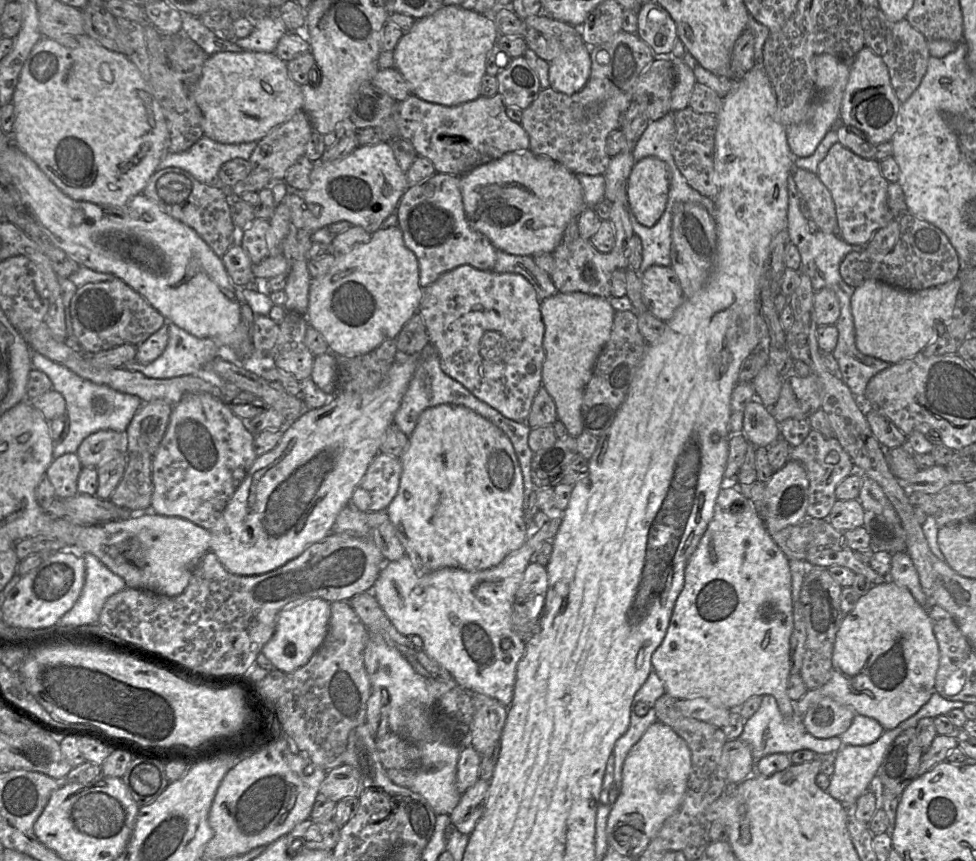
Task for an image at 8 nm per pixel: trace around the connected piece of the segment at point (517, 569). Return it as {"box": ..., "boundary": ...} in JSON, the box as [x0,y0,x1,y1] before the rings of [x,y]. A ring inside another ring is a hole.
{"box":[371,513,561,707],"boundary":[[[554,513],[550,523],[541,529],[532,530],[519,549],[509,553],[497,566],[481,571],[441,568],[417,575],[409,556],[405,554],[383,565],[371,592],[396,629],[405,636],[420,636],[424,651],[448,670],[459,686],[468,692],[485,694],[508,707],[513,700],[517,665],[524,655],[526,645],[511,622],[515,594],[531,556],[540,544],[552,541],[560,524],[561,514]]]}

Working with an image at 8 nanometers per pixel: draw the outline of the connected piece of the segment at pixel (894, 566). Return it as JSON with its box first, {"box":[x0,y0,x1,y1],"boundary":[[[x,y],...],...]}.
{"box":[888,551,927,608],"boundary":[[[907,551],[892,554],[888,579],[910,590],[915,600],[926,608],[927,598],[919,581],[918,572]]]}

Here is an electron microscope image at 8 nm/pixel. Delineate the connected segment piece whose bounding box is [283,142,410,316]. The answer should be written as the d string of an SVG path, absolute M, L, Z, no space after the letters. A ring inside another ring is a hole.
M390 142L357 147L347 156L333 161L313 162L310 187L302 191L307 208L303 213L304 227L298 229L298 259L287 274L284 292L286 312L306 315L309 302L311 276L308 270L308 254L313 233L339 221L361 226L370 234L381 228L383 221L398 207L410 183L400 168Z

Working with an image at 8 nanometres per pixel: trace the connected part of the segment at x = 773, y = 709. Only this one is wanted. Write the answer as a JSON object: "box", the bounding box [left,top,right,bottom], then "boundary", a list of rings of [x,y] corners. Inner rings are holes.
{"box":[737,695,843,765],"boundary":[[[772,695],[762,697],[760,707],[752,717],[745,720],[744,729],[737,739],[742,740],[749,746],[755,765],[761,758],[770,754],[784,753],[791,755],[793,752],[802,749],[811,750],[816,755],[835,754],[843,746],[839,737],[819,739],[812,736],[806,730],[802,716],[798,713],[794,713],[791,717],[784,717]]]}

